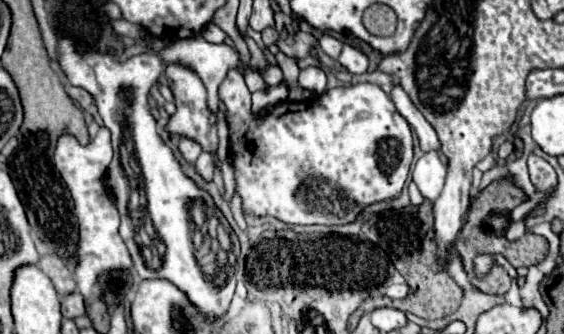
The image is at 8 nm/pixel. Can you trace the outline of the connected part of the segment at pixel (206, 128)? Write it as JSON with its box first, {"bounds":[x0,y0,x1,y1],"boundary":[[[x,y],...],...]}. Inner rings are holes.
{"bounds":[165,66,221,168],"boundary":[[[167,66],[167,82],[169,82],[169,88],[175,96],[175,114],[171,114],[165,130],[173,136],[183,136],[183,138],[189,138],[189,140],[195,140],[203,152],[211,154],[213,162],[217,168],[221,168],[221,160],[217,156],[217,126],[215,126],[215,114],[209,110],[207,106],[207,90],[203,86],[203,82],[187,68],[179,68],[179,66]]]}

